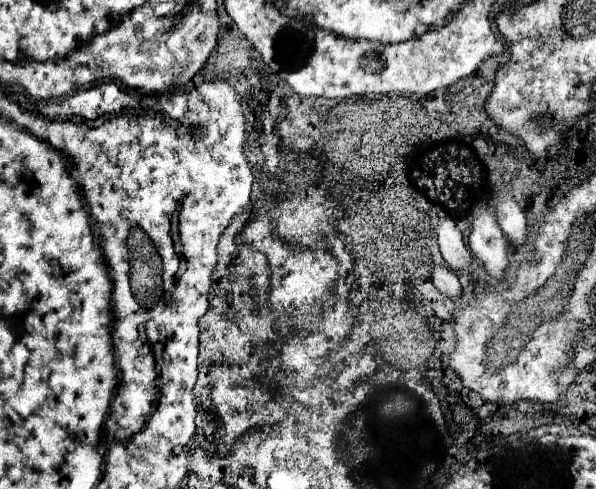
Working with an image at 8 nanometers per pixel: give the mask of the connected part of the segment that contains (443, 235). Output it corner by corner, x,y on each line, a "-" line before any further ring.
453,219
441,221
437,225
435,233
437,233
441,255
443,255
445,263
449,265
449,269
461,271
461,269
465,269
465,267
471,265
471,251
465,247
463,235
457,229
457,225
455,225

